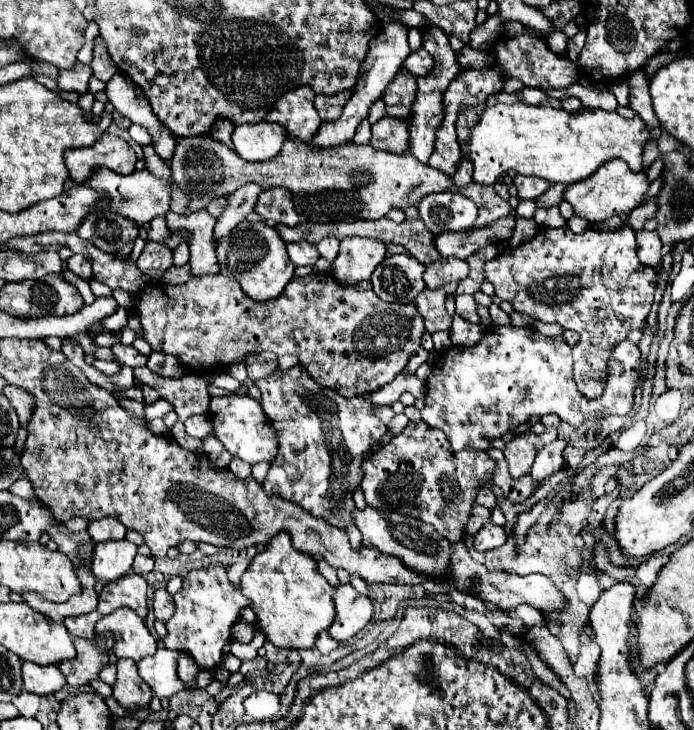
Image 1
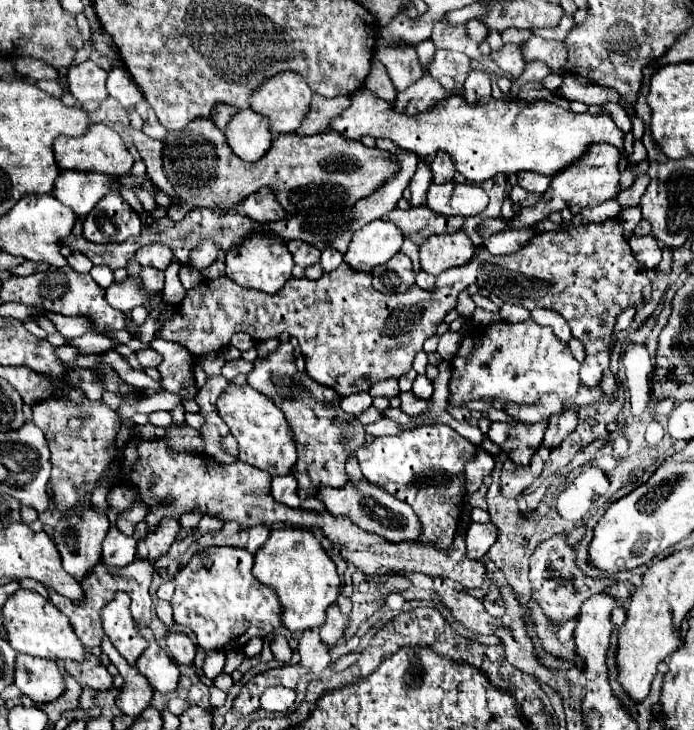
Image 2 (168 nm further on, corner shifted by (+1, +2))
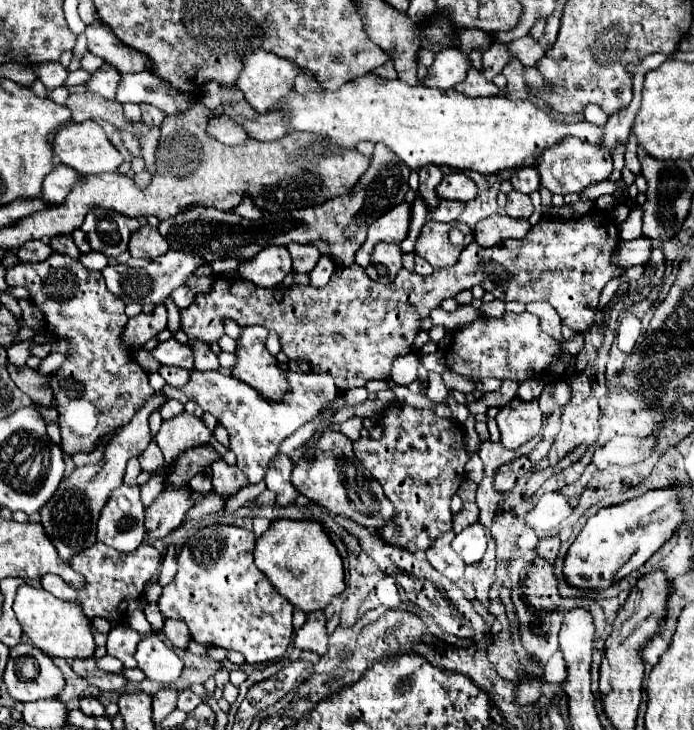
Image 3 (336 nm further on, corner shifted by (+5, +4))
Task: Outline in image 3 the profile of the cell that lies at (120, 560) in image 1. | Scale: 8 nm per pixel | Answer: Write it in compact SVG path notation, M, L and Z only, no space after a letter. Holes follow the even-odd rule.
M121 485L111 493L111 499L101 511L97 525L97 541L131 553L143 543L143 505L139 501L139 487Z

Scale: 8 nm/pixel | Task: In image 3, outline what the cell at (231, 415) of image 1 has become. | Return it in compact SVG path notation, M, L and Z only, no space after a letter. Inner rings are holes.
M219 371L191 373L189 385L185 385L185 389L169 389L169 385L165 385L163 393L167 399L177 399L181 403L185 403L185 399L193 399L201 405L203 411L215 415L229 431L229 449L237 455L237 467L247 475L249 483L259 483L265 479L269 463L279 453L279 445L289 435L293 435L303 423L319 415L321 409L337 395L333 377L325 377L323 373L315 375L287 371L287 377L291 393L289 397L285 397L283 403L269 401L261 397L261 393L257 393L253 387L245 385L243 381L237 381L233 375L223 375Z

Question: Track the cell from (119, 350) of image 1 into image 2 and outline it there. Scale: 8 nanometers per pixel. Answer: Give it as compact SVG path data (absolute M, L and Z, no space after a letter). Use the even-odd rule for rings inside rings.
M145 349L145 351L137 351L137 359L143 367L159 367L161 363L161 355L153 349Z

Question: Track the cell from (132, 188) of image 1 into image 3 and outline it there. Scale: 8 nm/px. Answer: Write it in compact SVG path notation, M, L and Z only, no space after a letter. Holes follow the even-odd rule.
M59 165L55 167L49 177L45 177L43 181L43 189L41 189L41 199L43 201L53 201L55 205L63 203L67 193L81 181L81 175L75 173L71 167L67 165Z

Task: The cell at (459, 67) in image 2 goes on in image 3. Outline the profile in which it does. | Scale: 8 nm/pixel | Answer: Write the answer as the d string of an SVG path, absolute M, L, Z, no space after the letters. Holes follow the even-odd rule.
M469 67L465 81L457 83L455 89L467 97L491 97L497 95L499 89L495 87L495 83L489 83L481 77L481 73L475 67Z

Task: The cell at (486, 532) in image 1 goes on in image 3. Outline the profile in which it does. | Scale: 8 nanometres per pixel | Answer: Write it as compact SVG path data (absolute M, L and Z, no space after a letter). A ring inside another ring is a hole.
M481 523L469 525L461 533L457 533L451 547L465 563L477 563L487 549L487 529Z

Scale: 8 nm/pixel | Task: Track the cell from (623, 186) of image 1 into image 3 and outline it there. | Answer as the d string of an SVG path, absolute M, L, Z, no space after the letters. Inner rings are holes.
M565 137L561 145L553 145L553 149L547 149L545 153L541 153L537 163L539 163L537 169L541 173L541 187L549 189L551 193L559 193L559 195L583 193L589 185L601 183L609 179L609 175L613 173L611 155L605 151L605 147L585 143L577 137Z

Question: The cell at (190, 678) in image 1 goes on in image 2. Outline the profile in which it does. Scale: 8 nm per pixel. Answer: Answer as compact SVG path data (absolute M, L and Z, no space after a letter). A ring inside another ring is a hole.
M167 633L167 647L179 665L191 665L195 659L195 645L185 633Z

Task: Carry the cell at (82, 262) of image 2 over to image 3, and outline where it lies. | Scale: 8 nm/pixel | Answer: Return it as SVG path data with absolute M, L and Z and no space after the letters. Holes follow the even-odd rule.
M55 235L51 241L49 241L53 253L59 253L59 255L67 255L71 259L79 259L81 257L81 251L75 247L73 243L73 237L71 235Z

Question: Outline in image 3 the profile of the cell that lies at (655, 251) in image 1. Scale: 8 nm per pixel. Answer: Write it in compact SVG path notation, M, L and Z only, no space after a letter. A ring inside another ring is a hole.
M639 237L633 241L619 241L617 253L613 253L613 263L617 267L629 269L637 265L645 265L651 257L651 241L647 237Z

